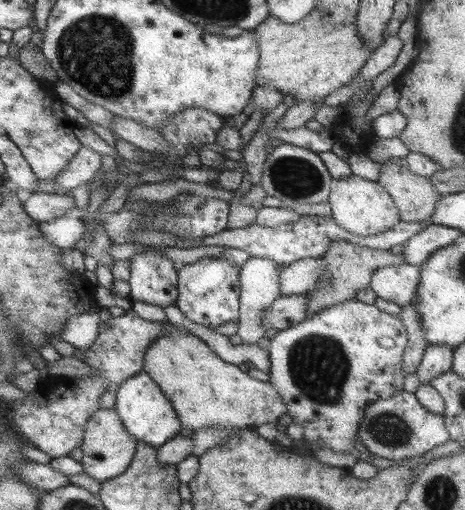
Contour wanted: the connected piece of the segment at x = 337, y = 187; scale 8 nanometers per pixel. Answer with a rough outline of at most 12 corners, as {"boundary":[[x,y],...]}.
{"boundary":[[378,181],[332,182],[331,217],[367,237],[390,230],[400,210]]}

